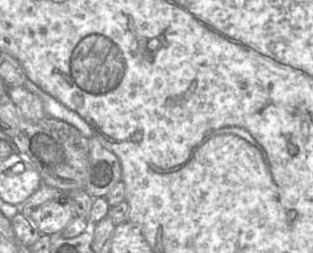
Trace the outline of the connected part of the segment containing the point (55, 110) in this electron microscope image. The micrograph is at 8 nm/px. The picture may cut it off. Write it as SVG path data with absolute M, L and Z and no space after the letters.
M27 78L24 87L42 100L47 116L65 121L74 126L87 138L95 136L94 129L80 115L68 108L30 79Z

